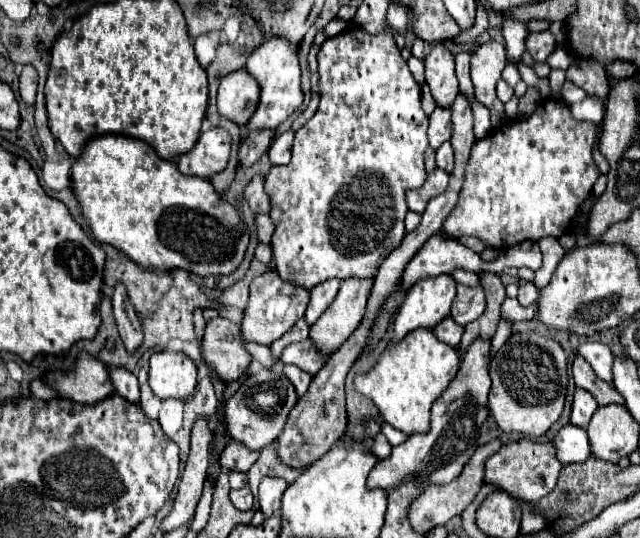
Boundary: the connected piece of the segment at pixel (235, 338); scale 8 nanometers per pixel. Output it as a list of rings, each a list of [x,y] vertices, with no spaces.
[[[214,318],[206,324],[202,340],[202,356],[216,368],[224,382],[234,382],[248,372],[252,356],[248,354],[240,334],[240,324],[226,318]]]

